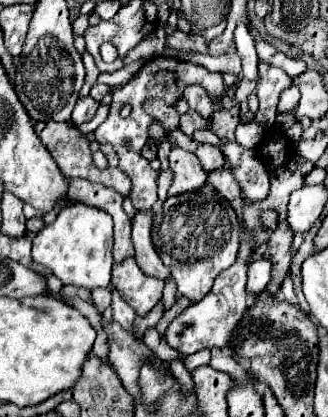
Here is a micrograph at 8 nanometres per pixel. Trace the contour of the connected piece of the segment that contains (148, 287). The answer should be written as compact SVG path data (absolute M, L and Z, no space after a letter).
M126 258L126 262L116 262L112 270L112 286L120 292L120 296L136 310L136 314L144 316L150 312L154 304L162 298L164 280L146 276L134 258Z

